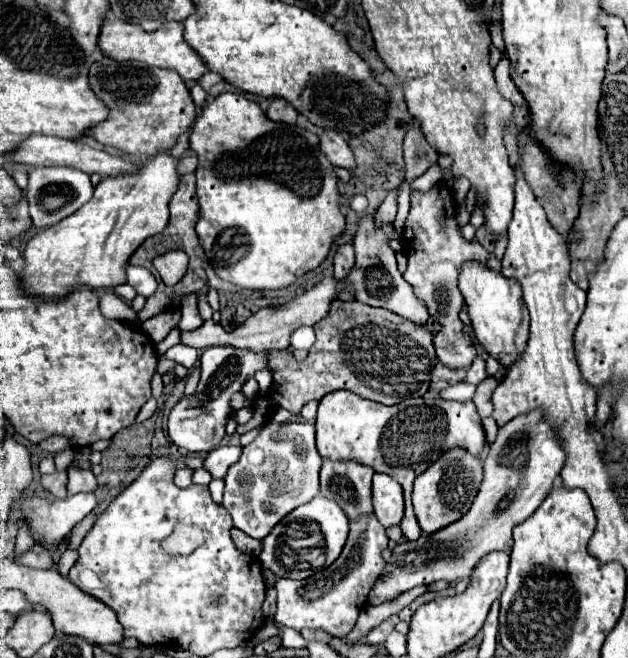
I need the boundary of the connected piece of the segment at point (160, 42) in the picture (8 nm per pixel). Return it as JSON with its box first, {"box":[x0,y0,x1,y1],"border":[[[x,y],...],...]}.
{"box":[99,19,209,81],"border":[[[105,19],[103,27],[101,27],[101,35],[99,35],[99,47],[103,49],[103,53],[115,61],[141,61],[145,65],[153,65],[153,67],[163,67],[163,69],[173,69],[177,71],[183,79],[195,79],[199,81],[205,73],[209,73],[209,67],[205,67],[203,59],[197,55],[197,51],[193,51],[193,47],[187,45],[187,41],[183,39],[183,23],[179,21],[169,21],[163,23],[163,27],[159,27],[153,33],[143,31],[139,25],[131,25],[119,19]]]}

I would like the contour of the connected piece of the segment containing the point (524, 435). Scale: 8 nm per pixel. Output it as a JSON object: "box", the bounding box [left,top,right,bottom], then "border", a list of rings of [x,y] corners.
{"box":[367,411,565,605],"border":[[[531,411],[529,415],[515,417],[499,429],[483,463],[485,479],[469,513],[433,535],[421,535],[417,541],[397,543],[383,575],[375,581],[375,587],[371,587],[367,605],[393,601],[417,585],[429,585],[439,579],[449,583],[467,579],[481,557],[491,551],[507,549],[513,527],[523,523],[551,491],[553,481],[565,463],[565,453],[559,445],[557,433],[549,427],[543,413]]]}

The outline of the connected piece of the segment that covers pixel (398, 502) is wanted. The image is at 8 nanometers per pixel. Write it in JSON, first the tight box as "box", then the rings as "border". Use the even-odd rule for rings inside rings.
{"box":[373,473,403,527],"border":[[[385,473],[373,475],[373,509],[383,527],[399,525],[403,519],[403,489]]]}

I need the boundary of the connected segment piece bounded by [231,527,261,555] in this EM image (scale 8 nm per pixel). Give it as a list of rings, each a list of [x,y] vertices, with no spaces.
[[[231,529],[231,539],[233,539],[233,543],[237,545],[237,549],[241,549],[243,553],[249,553],[249,555],[259,555],[259,551],[261,551],[261,541],[255,541],[255,539],[251,539],[249,535],[245,535],[243,531],[239,531],[239,529]]]

